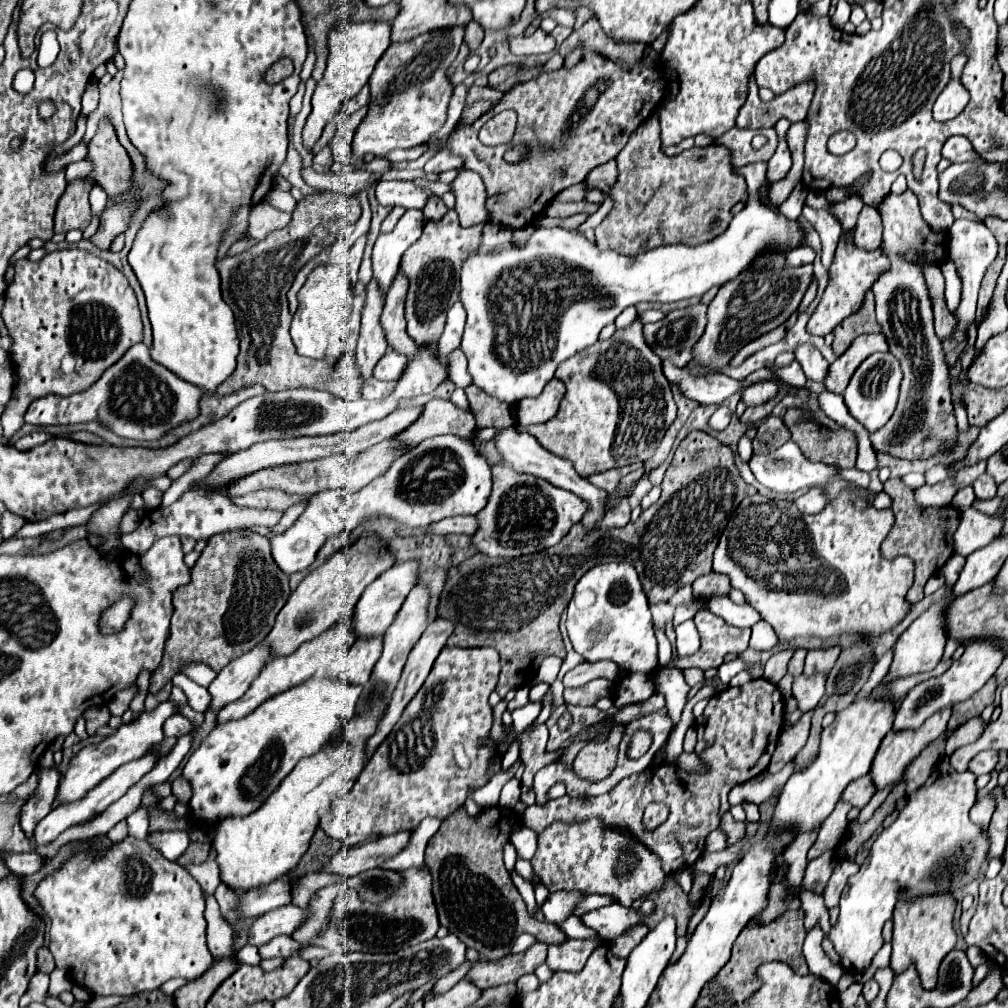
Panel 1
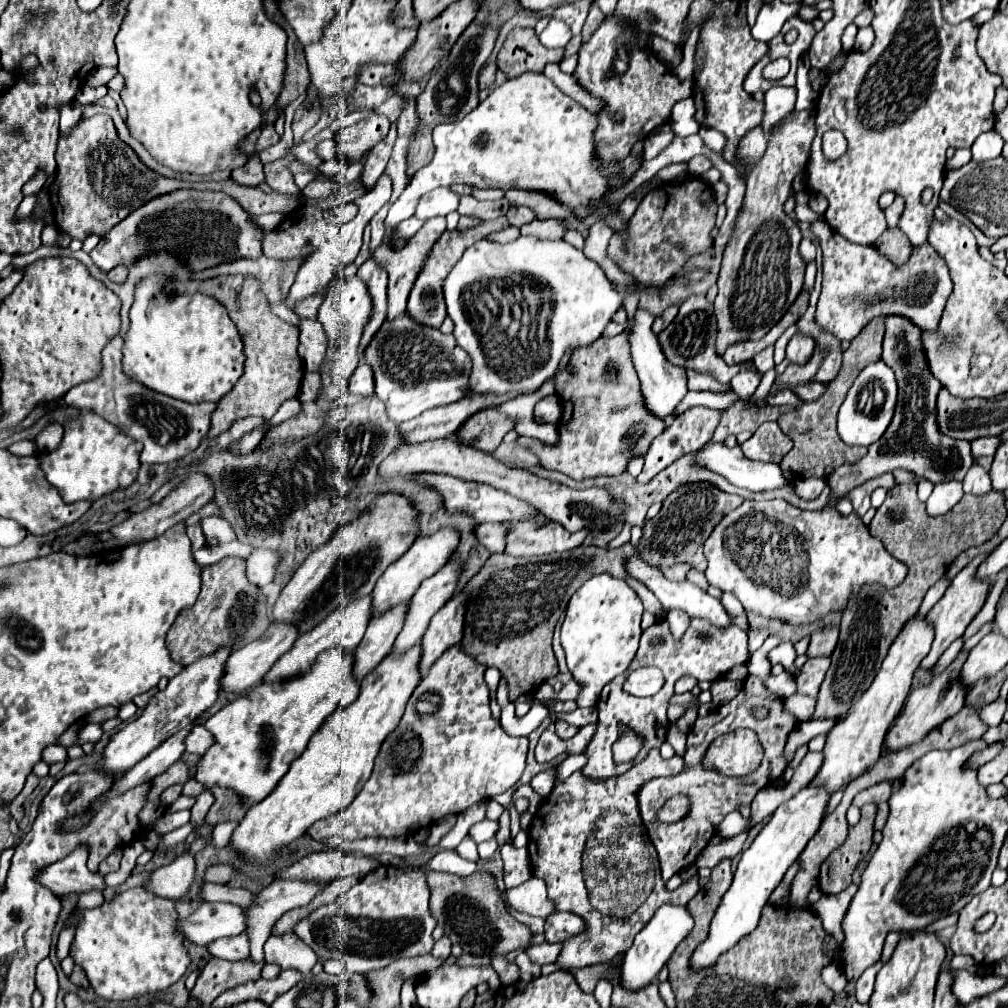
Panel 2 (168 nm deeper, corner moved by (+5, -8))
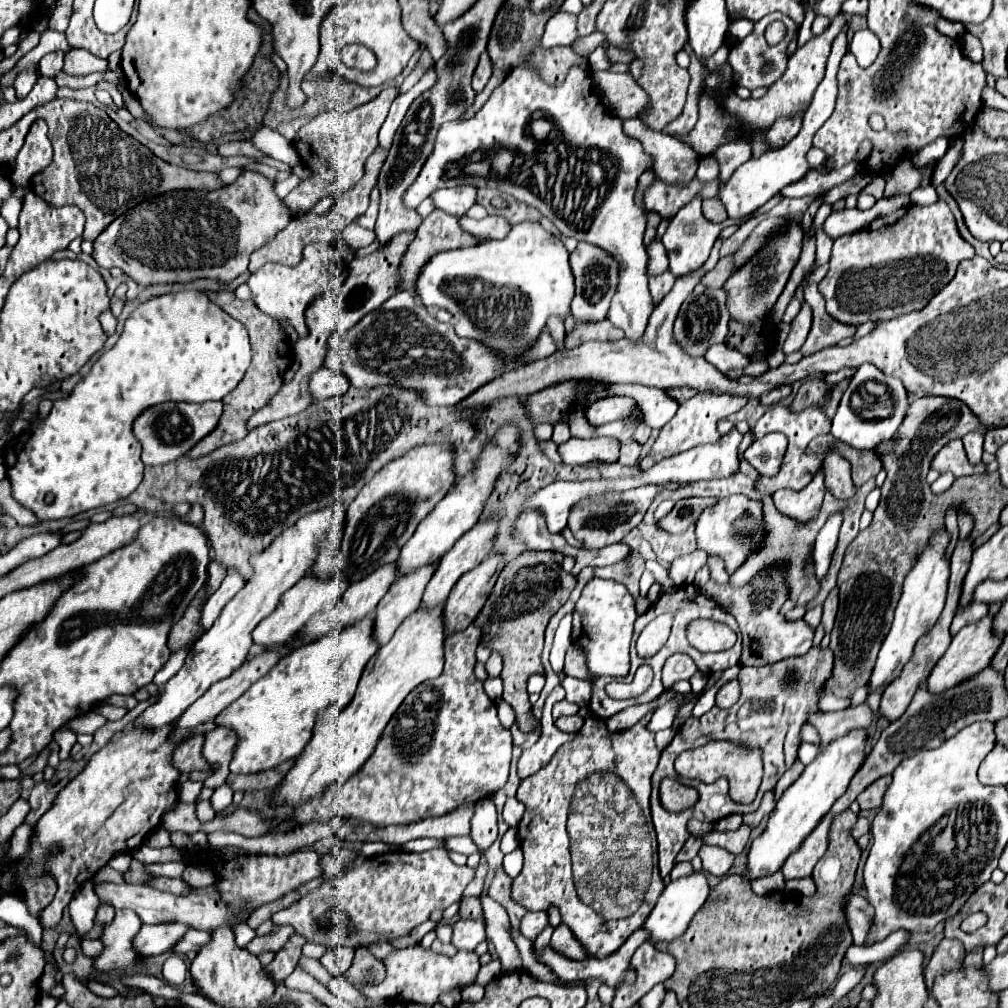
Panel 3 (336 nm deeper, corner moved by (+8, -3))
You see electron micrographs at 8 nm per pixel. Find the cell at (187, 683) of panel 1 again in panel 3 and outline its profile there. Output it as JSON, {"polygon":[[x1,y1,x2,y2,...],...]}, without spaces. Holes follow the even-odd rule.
{"polygon":[[368,617,360,623,356,623,356,627,348,627,348,631,330,631,316,643,310,643,310,645,304,645,304,647,292,651,290,655,282,657,264,677,260,677,256,683,252,683,252,687,240,699,230,703,216,717,214,723,218,727,232,729,238,739,236,749,232,753,232,761,230,761,232,773,238,773,238,775,260,773,260,771,274,769,284,761,296,759,312,735,312,727,316,723,318,711,326,709,328,705,332,705,336,701,340,701,344,705,348,705,352,701,364,665,378,651,378,645,372,639,372,625,374,625,374,621,372,621,372,617]]}

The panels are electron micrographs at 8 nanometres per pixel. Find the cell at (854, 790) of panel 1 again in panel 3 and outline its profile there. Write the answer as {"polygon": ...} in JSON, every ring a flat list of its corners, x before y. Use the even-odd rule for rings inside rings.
{"polygon":[[886,775,886,777,880,777,878,781,874,781,872,785,868,785,860,795,858,795,858,803,860,803,860,809,862,811,868,811,868,809,878,809,880,803,882,803,882,795,884,791,888,789,888,785,892,783,892,775]]}

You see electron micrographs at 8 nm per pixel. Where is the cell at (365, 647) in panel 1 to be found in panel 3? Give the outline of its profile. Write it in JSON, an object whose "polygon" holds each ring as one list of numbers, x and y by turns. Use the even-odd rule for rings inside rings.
{"polygon":[[420,567,420,571,412,571,400,577,382,597,376,607,372,631,372,637,380,647,384,647,392,639,400,623,420,607,424,587,430,581,434,569,436,567]]}

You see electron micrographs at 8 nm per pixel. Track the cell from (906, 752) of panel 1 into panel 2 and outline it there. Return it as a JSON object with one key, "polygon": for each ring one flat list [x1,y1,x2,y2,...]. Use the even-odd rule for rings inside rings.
{"polygon":[[961,650,959,656,941,674,937,674,927,686,921,686,909,694,903,712,899,714,893,728,885,736,887,750,899,750,899,748,905,748,905,746,925,738,927,732,931,732,935,726,939,726,943,720,947,720,949,716,953,716,955,712,959,712,963,708,967,692,963,692,963,688,959,688,959,684,955,684,955,680,959,680,959,668,963,668,963,660,967,660,967,656,969,656,969,650]]}

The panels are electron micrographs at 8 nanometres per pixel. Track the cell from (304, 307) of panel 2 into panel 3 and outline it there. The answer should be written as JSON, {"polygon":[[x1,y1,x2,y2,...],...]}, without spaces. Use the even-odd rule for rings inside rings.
{"polygon":[[312,243,304,247,304,257,298,265,286,267,280,263,266,263,256,273,250,275,248,287,254,295,254,303,274,319,288,319,292,327,298,331,300,337,306,335,306,317,304,311,316,299,328,289,340,289,348,275,346,261,338,255,336,247,332,243]]}

